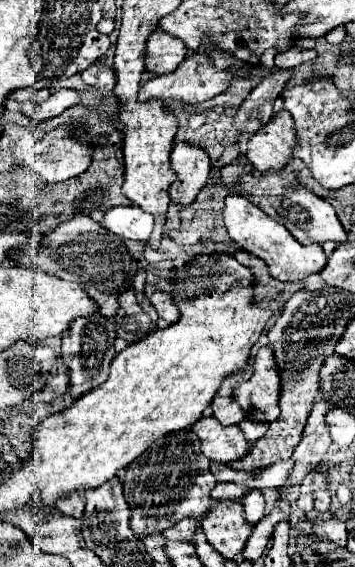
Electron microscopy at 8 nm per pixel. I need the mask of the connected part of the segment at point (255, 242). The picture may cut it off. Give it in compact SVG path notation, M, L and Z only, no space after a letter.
M229 193L225 197L225 207L223 207L223 219L227 225L227 231L231 235L231 239L245 251L257 255L259 259L263 259L269 265L269 273L277 279L277 281L301 281L313 273L319 273L325 263L327 257L321 249L321 245L309 245L303 247L301 243L297 243L297 239L287 231L285 225L281 225L279 221L271 219L265 211L261 211L255 203L251 203L249 199Z

